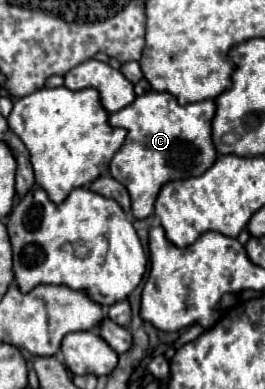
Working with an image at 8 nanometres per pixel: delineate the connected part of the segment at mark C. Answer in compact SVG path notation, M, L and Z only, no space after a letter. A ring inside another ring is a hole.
M149 91L137 97L129 107L109 115L111 127L127 129L123 147L109 163L109 173L129 191L135 219L145 219L153 213L157 193L165 181L183 179L185 175L201 175L201 171L217 159L209 139L209 119L213 119L213 111L215 103L211 99L179 105L169 93Z

